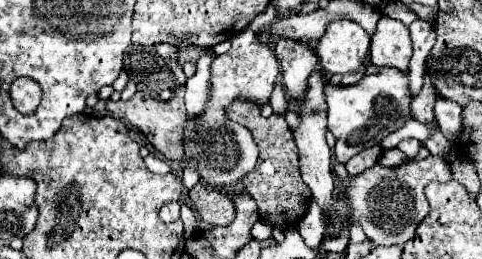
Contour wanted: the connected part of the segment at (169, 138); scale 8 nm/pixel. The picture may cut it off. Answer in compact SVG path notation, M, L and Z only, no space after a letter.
M183 85L175 89L173 97L163 103L163 101L157 101L153 97L145 97L145 93L135 93L133 99L129 101L107 101L107 111L113 115L113 117L119 117L119 113L125 113L123 117L135 125L145 137L147 141L153 145L153 149L157 153L161 153L165 159L169 161L175 161L175 163L181 163L183 161L183 133L185 133L185 105L183 105Z

